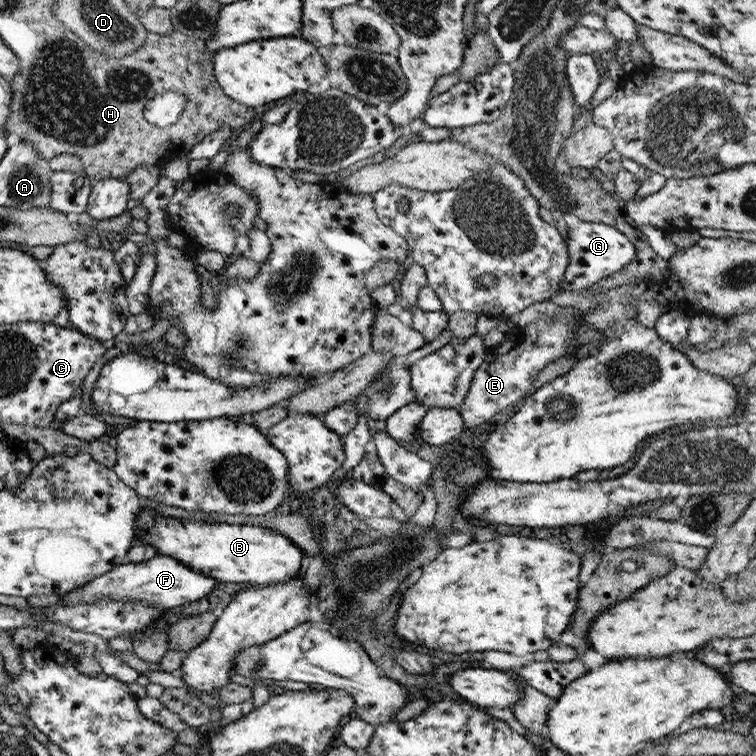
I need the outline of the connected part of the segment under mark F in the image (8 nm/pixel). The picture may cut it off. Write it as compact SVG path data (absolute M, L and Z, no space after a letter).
M157 554L154 558L145 562L129 563L125 561L121 566L113 568L110 572L106 572L106 574L94 578L86 585L66 594L58 604L96 603L102 596L112 597L114 601L136 601L138 599L142 603L146 603L148 607L168 610L207 598L215 590L218 583L220 581L216 581L214 577L192 571L190 567L182 565L178 560L167 554Z

